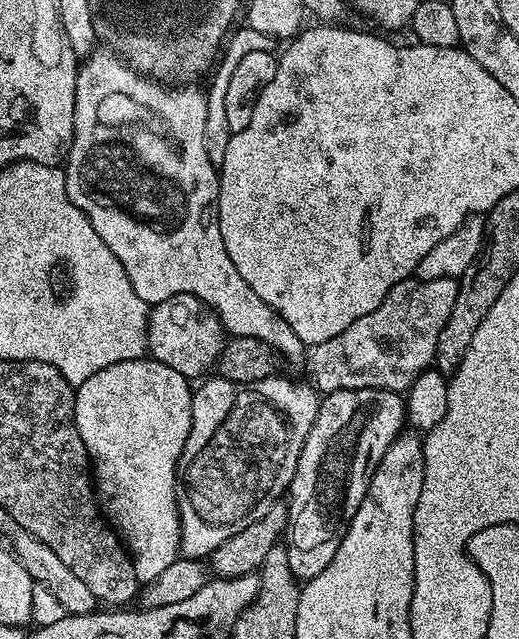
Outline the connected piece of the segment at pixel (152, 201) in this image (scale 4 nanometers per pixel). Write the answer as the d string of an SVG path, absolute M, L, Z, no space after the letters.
M95 49L89 58L79 65L78 79L76 80L76 108L74 109L74 139L70 145L70 152L66 156L64 169L66 172L66 191L68 200L92 220L92 228L112 248L116 260L124 264L124 272L128 272L128 280L132 280L132 288L136 288L136 296L147 304L163 302L177 294L191 294L196 296L204 304L214 307L218 319L222 322L222 329L227 335L239 338L240 336L252 336L256 340L264 340L269 346L273 346L283 359L290 362L303 361L304 347L300 336L292 332L288 320L284 320L256 292L248 286L248 280L236 272L236 264L232 264L232 256L228 256L228 248L224 248L224 236L220 236L220 220L218 219L218 171L219 167L212 164L206 147L206 133L204 132L204 120L206 119L206 90L197 90L194 84L165 84L161 86L153 82L153 77L139 72L129 61L123 60L113 49Z

